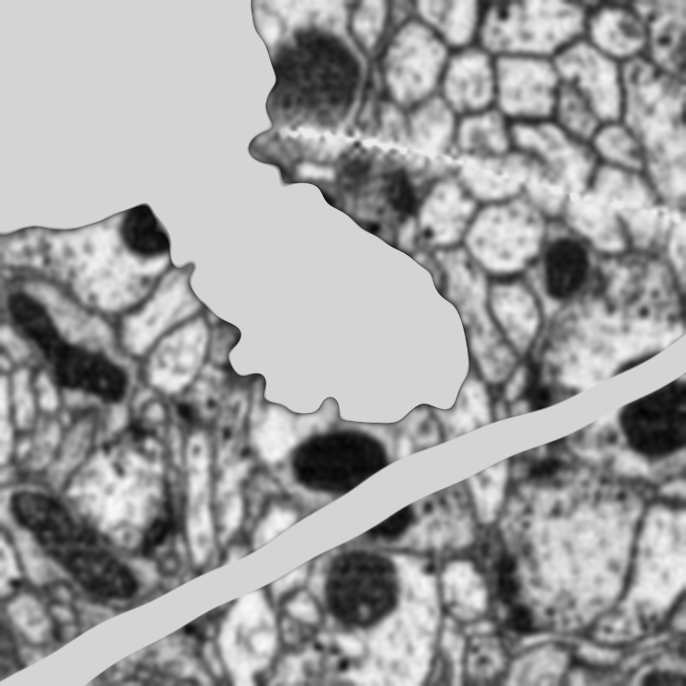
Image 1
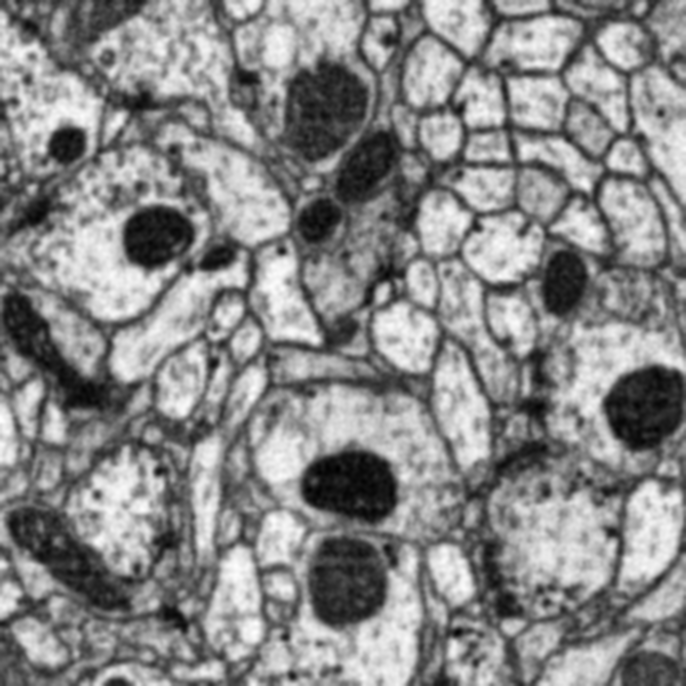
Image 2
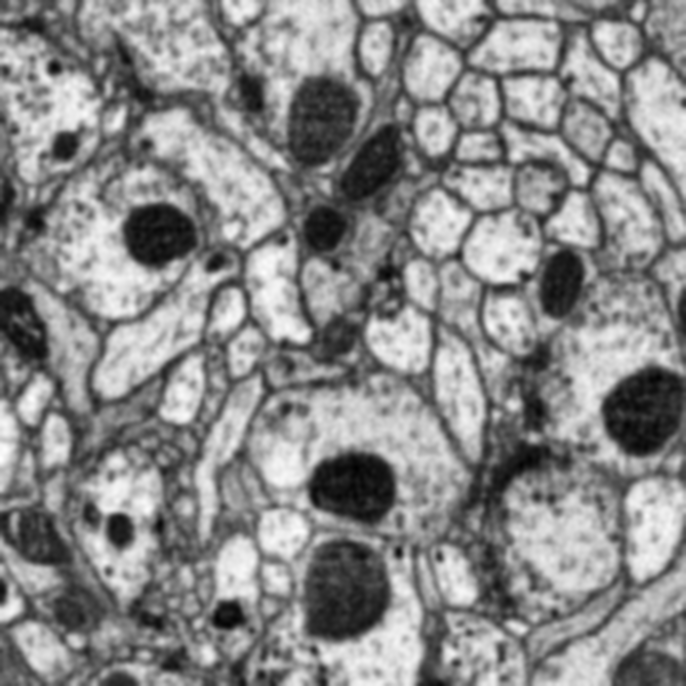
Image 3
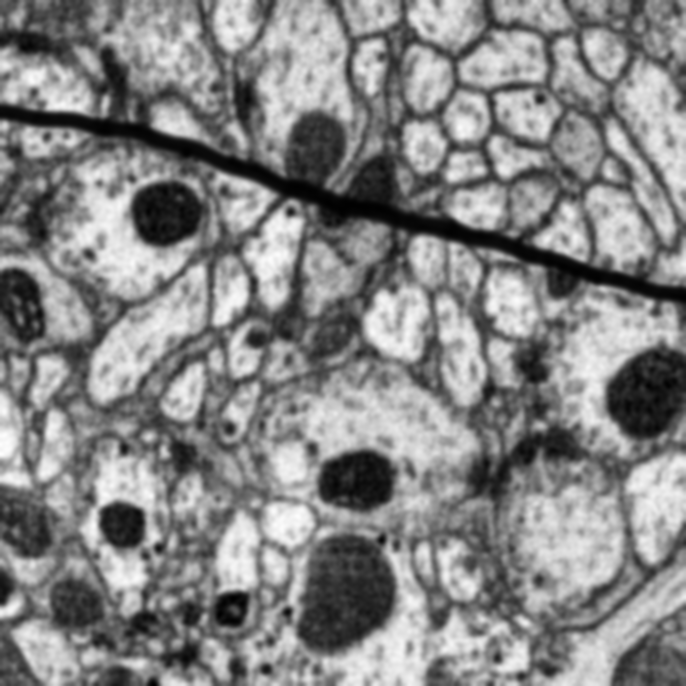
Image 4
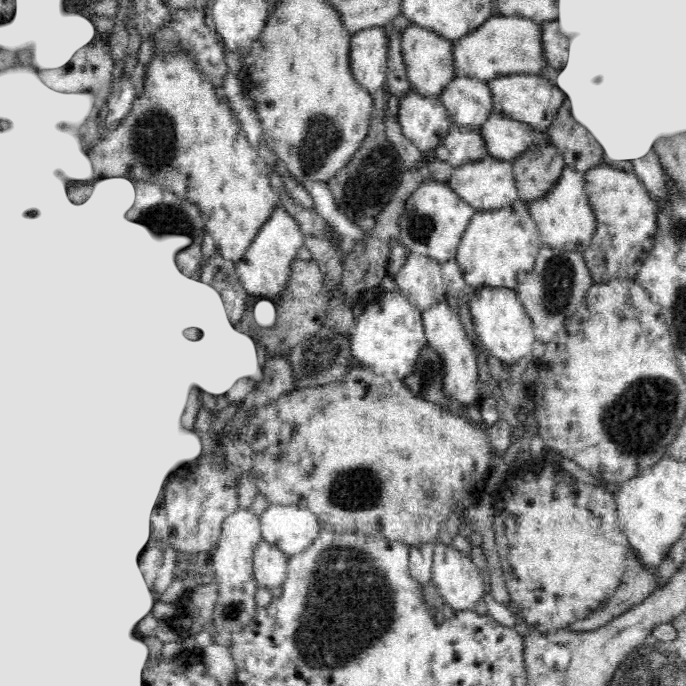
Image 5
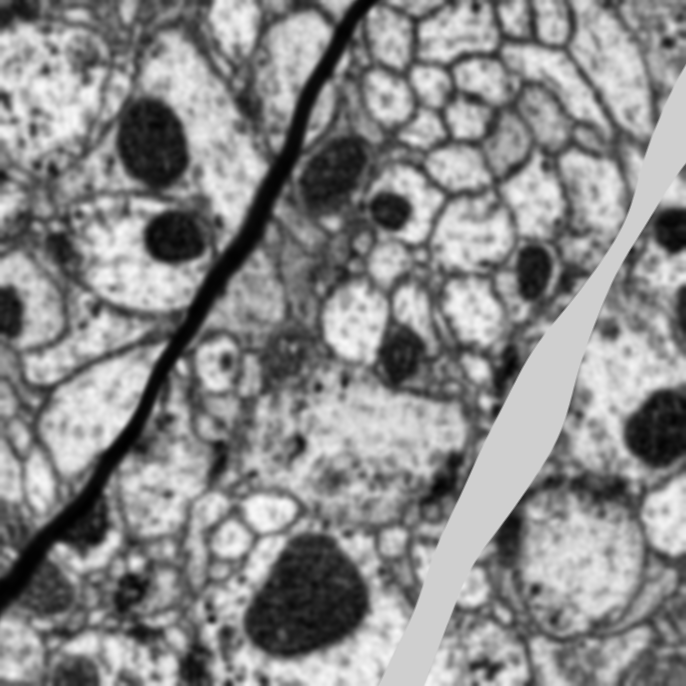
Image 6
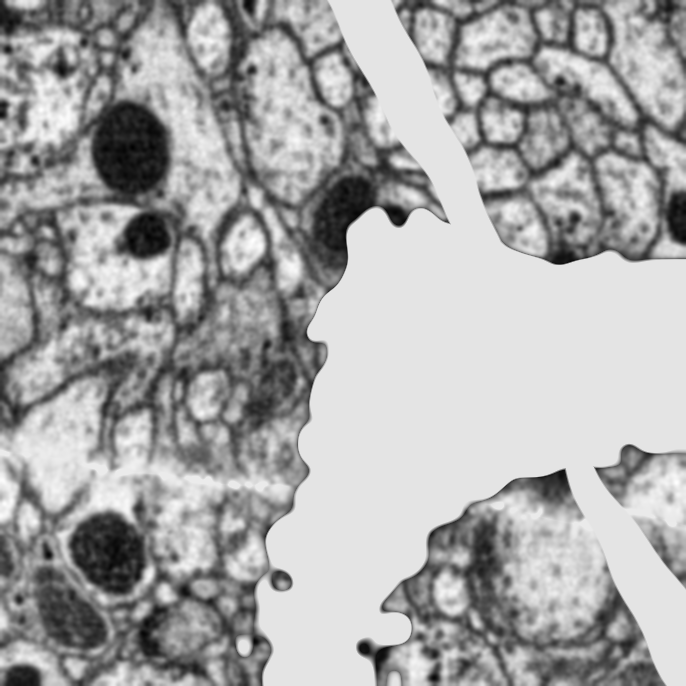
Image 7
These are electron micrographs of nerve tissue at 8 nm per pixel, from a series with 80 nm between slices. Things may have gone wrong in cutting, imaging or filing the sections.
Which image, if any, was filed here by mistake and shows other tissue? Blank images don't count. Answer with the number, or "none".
none

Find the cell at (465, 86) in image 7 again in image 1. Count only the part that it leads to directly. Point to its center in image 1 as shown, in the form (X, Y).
(468, 85)

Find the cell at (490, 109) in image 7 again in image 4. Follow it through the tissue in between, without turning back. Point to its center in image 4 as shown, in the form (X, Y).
(509, 159)

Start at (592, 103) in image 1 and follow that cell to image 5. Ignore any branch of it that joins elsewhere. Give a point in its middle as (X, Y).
(561, 48)

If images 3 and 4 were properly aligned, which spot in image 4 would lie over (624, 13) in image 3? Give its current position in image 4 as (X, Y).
(621, 23)

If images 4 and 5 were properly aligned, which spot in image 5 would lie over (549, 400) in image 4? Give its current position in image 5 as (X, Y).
(544, 417)

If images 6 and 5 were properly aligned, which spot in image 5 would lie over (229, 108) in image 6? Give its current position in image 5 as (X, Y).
(229, 106)

